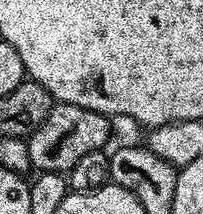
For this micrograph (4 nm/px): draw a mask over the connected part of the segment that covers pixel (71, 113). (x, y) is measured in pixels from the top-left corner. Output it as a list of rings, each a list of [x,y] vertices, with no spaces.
[[[54,102],[43,121],[27,137],[30,164],[38,172],[60,171],[68,173],[75,161],[86,153],[102,150],[109,139],[110,116],[100,115],[91,109],[79,109],[79,105]]]

